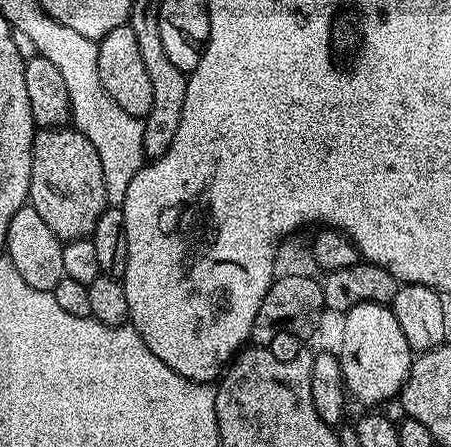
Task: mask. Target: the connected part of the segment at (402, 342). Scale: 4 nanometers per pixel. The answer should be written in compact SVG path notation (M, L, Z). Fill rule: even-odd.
M368 302L351 308L343 315L341 326L341 350L339 357L343 368L346 391L353 394L365 408L377 408L380 402L389 402L400 395L409 378L409 369L415 351L407 344L399 320L392 309L380 302Z

